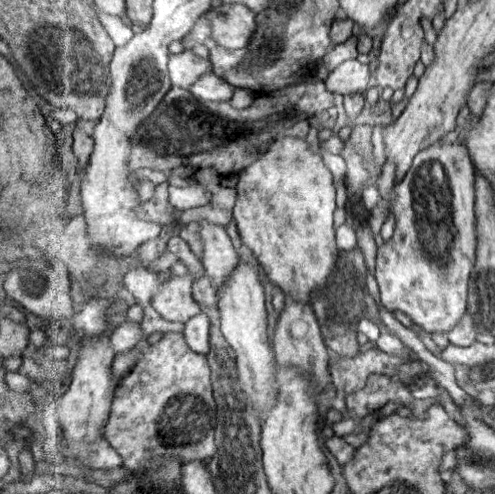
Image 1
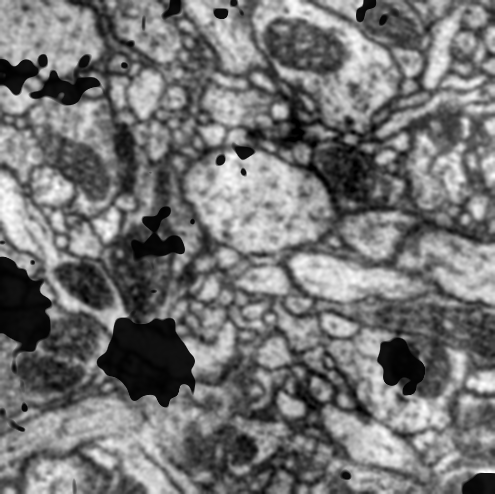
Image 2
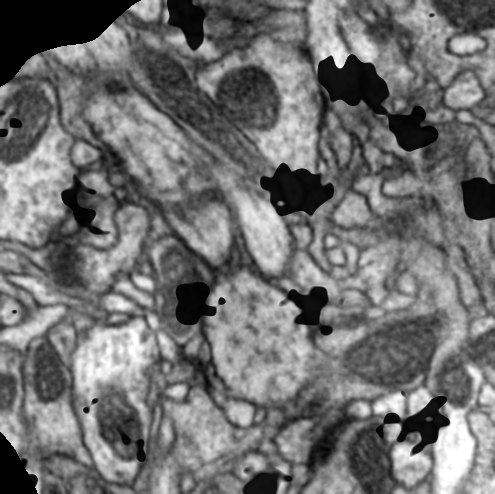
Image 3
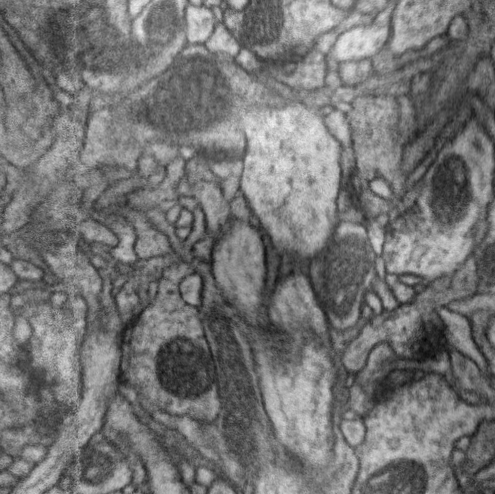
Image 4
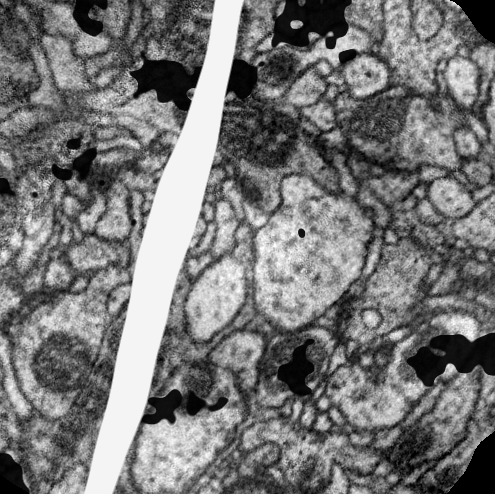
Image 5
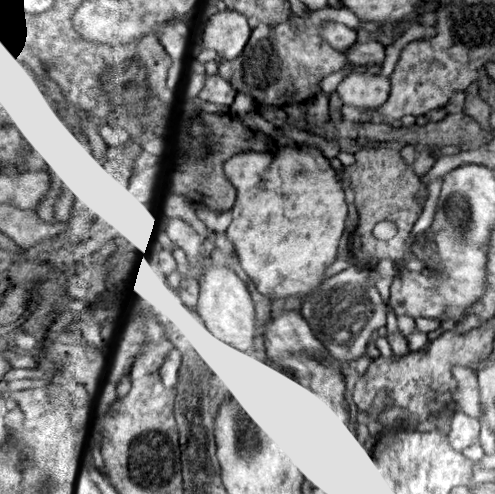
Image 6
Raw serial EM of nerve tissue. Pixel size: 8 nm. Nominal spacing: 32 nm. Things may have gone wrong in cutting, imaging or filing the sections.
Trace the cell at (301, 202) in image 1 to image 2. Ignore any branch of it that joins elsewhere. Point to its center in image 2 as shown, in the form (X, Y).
(247, 199)

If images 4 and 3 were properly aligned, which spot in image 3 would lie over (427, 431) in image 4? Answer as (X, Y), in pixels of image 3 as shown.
(18, 197)

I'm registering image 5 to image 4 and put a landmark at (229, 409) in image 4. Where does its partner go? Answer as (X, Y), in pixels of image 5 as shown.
(73, 416)

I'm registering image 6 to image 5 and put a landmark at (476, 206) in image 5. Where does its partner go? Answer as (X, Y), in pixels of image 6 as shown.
(391, 82)

